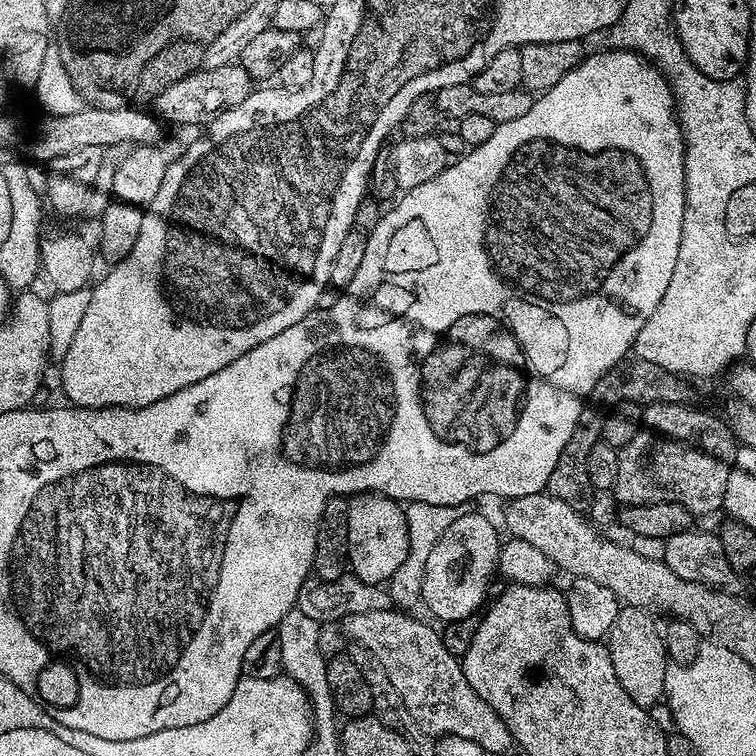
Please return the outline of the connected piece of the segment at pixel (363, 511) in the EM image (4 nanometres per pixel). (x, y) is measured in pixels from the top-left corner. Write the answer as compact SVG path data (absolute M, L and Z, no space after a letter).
M362 492L348 500L348 568L351 575L367 584L387 585L398 566L406 562L409 550L410 534L401 501L391 500L389 496L377 496L375 492Z

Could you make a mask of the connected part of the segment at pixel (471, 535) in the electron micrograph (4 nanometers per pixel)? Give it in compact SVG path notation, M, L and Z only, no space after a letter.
M472 510L465 511L464 516L438 538L434 550L430 550L430 558L426 558L426 574L420 591L423 607L428 607L440 622L477 615L485 603L492 572L494 576L498 568L501 543L502 536L486 517Z

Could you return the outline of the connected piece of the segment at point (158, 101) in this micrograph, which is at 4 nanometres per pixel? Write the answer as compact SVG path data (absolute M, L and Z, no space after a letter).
M240 63L208 69L201 67L199 71L191 72L174 86L166 86L162 94L154 98L154 112L157 117L169 120L172 124L200 124L207 125L216 119L221 112L238 106L238 102L246 102L246 98L254 91L252 75Z

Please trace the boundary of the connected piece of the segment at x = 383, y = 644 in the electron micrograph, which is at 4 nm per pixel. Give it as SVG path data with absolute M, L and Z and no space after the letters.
M374 610L366 614L350 614L342 622L344 632L352 644L361 644L378 658L386 670L394 690L402 694L406 710L414 714L424 731L441 736L457 736L470 742L478 742L493 754L500 754L514 741L506 722L466 682L461 657L450 654L444 645L444 637L428 624L415 620L404 610Z

